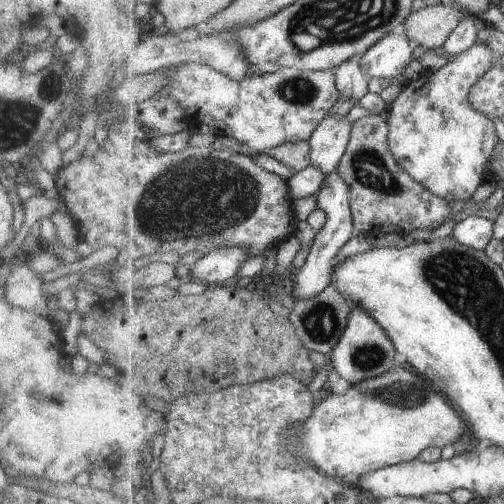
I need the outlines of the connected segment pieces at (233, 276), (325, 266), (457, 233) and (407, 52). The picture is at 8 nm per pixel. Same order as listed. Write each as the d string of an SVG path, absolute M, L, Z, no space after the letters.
M244 247L218 249L192 264L189 274L211 285L237 282L237 272L250 256Z
M338 172L326 176L324 183L315 194L318 208L327 214L325 227L316 234L310 254L303 268L292 275L295 280L293 290L295 299L307 299L323 292L332 284L334 268L338 253L354 238L354 219L352 218L351 188L345 178Z
M468 213L456 223L453 236L460 244L484 251L493 239L495 223L491 218L481 218Z
M389 34L363 55L363 71L377 79L395 79L413 60L415 44L407 36Z

